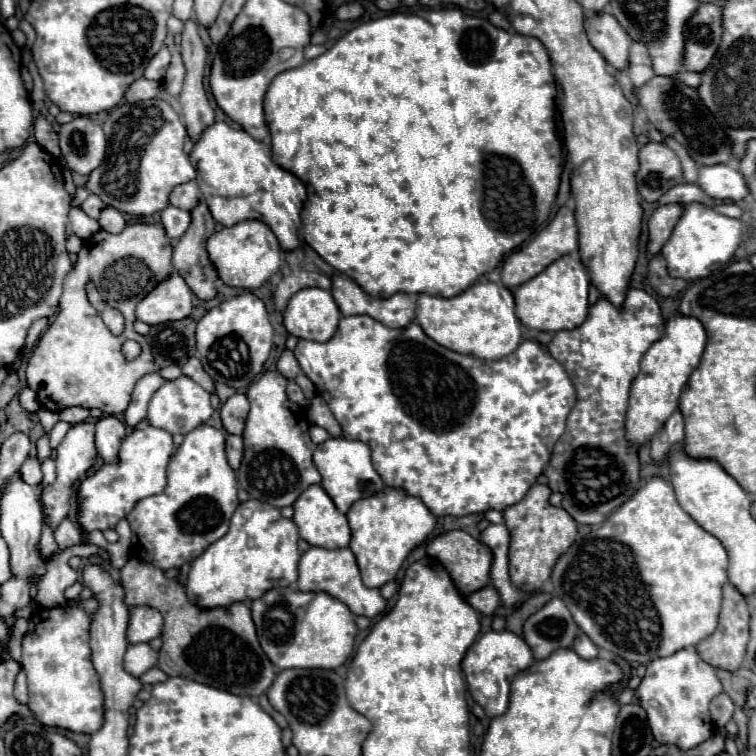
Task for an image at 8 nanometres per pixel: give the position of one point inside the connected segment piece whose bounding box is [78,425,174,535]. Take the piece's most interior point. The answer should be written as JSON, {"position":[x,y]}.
{"position":[110,494]}

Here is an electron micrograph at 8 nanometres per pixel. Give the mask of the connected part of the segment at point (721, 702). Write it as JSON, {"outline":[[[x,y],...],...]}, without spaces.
{"outline":[[[720,693],[720,695],[716,695],[716,699],[712,699],[710,715],[712,715],[716,727],[724,727],[732,719],[732,713],[734,713],[734,703],[726,693]]]}

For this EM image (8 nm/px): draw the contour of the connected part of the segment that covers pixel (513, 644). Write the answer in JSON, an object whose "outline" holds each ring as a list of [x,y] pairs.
{"outline":[[[504,629],[504,631],[488,631],[480,635],[478,641],[468,649],[462,661],[462,669],[464,669],[464,677],[466,677],[472,699],[480,703],[486,715],[492,719],[492,717],[502,715],[508,707],[508,693],[510,693],[508,683],[512,681],[512,677],[518,671],[530,667],[532,663],[534,663],[534,657],[532,657],[530,647],[524,643],[524,639]]]}

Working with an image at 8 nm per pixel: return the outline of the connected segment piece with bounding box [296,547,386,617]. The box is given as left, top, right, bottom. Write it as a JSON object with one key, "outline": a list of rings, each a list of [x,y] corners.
{"outline":[[[310,547],[298,563],[298,589],[300,591],[324,591],[332,597],[340,599],[350,607],[354,615],[364,617],[376,617],[386,609],[386,599],[380,595],[380,589],[368,589],[362,583],[360,569],[356,563],[356,557],[350,547],[344,549],[322,549],[322,547]]]}

